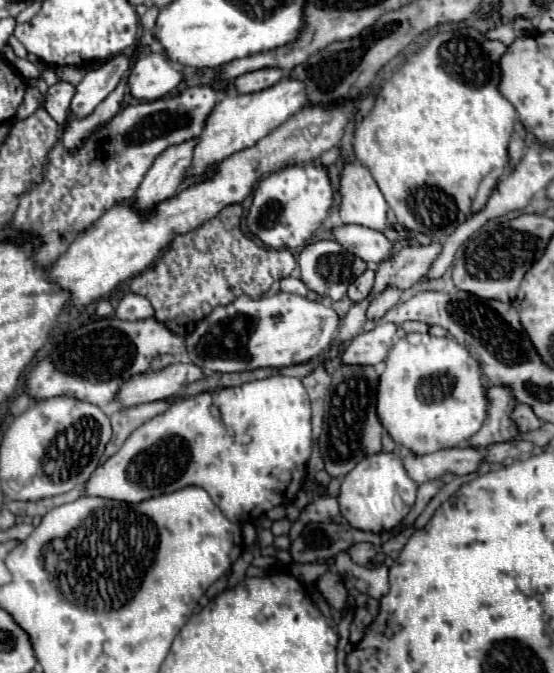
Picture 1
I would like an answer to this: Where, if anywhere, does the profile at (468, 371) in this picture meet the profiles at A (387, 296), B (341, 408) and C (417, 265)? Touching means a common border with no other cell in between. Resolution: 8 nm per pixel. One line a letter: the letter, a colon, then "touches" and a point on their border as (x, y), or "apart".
A: apart
B: touches (376, 402)
C: apart

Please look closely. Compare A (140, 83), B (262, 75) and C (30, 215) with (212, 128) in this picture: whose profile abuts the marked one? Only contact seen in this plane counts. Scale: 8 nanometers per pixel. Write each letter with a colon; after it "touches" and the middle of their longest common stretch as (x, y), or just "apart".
A: apart
B: touches (263, 88)
C: touches (208, 115)

